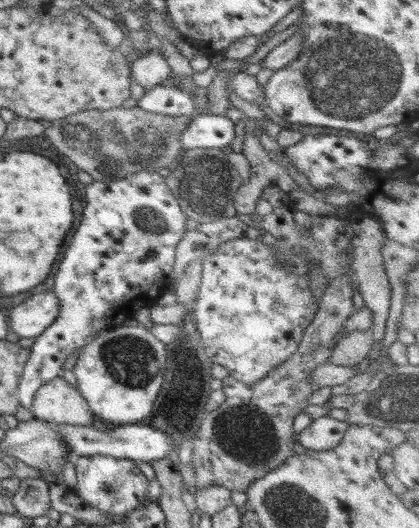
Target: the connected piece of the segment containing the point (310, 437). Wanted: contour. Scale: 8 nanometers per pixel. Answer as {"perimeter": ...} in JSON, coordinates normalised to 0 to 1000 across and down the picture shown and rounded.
{"perimeter":[[[785,788],[747,794],[742,805],[709,820],[706,835],[733,854],[788,854],[819,833],[833,803]]]}

